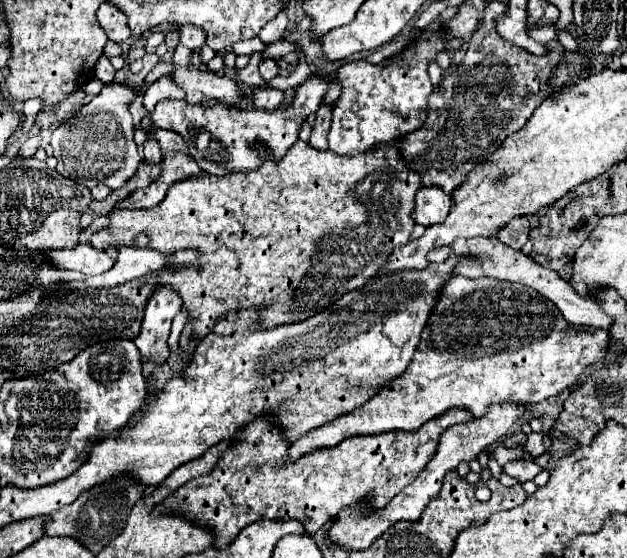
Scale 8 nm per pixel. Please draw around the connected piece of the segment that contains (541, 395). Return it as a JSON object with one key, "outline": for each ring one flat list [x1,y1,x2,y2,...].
{"outline":[[452,276,446,284,446,288,442,288,442,296,438,300,438,304,434,306,434,312,426,324,426,328,422,330,422,340,420,340,420,346,416,348,414,352,414,358,412,362,408,364,408,368,396,378,396,380,390,380,386,386,382,386,370,400,366,400,362,406,354,408,352,412,346,412,342,416,338,416,338,420,332,420,330,424,324,424,320,428,314,428,310,432,306,432,304,436,300,436,292,446,290,446,290,460,296,460,316,448,326,448,326,446,336,446,338,442,342,442,344,438,348,436,356,436,356,434,380,434,380,432,388,432,388,430,408,430,408,432,414,432,418,430,424,422,428,422,430,418,434,416,440,416,442,412,450,410,450,408,466,408,470,410,476,418,482,418,488,410,490,404,498,404,502,400,510,400,510,402,518,402,518,404,536,404,536,402,542,402,550,396,556,396,560,392,564,392,566,388,574,386,578,382,578,378,584,374,584,370,588,370,592,364,596,362,604,362,610,354,610,332,608,330,602,330,602,328,580,328,580,326,574,326,570,322,566,322,566,318,558,312,558,308,546,300,544,296,540,296,534,288,526,288,524,284,514,284,514,282,502,282,502,280,496,280,496,278,478,278,478,280,470,280,470,278,464,278,464,276]]}

